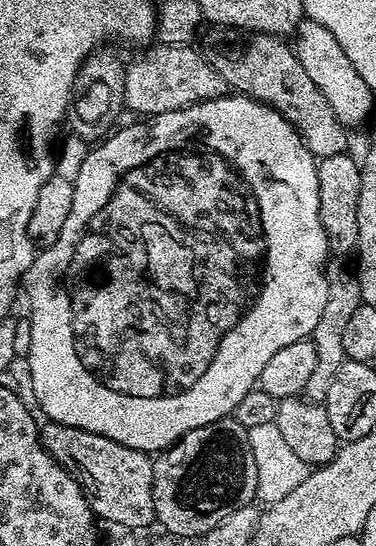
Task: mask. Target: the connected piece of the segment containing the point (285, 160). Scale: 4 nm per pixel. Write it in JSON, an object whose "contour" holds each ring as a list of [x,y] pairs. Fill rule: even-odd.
{"contour":[[[225,95],[216,97],[212,101],[200,101],[197,105],[188,105],[184,109],[175,109],[140,119],[137,125],[128,125],[125,129],[117,128],[111,135],[103,138],[95,147],[89,148],[79,162],[80,170],[72,181],[74,187],[74,204],[70,206],[70,216],[62,227],[62,235],[49,249],[39,250],[32,258],[32,266],[24,274],[23,288],[28,288],[28,309],[30,312],[30,349],[26,358],[28,373],[32,376],[32,393],[40,404],[40,409],[45,413],[48,421],[57,421],[59,425],[69,425],[85,429],[98,435],[106,435],[126,447],[141,449],[149,455],[168,448],[172,442],[180,438],[191,429],[202,427],[206,423],[223,421],[229,415],[235,414],[238,403],[242,403],[242,395],[246,395],[251,389],[257,388],[262,367],[282,347],[290,347],[290,343],[311,338],[314,327],[318,327],[318,319],[322,316],[322,307],[326,307],[324,298],[324,271],[326,268],[326,242],[322,219],[318,215],[318,161],[308,150],[303,139],[296,133],[296,128],[288,122],[276,109],[256,101],[252,97],[243,95]]]}

